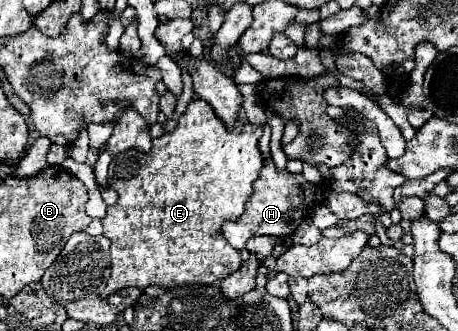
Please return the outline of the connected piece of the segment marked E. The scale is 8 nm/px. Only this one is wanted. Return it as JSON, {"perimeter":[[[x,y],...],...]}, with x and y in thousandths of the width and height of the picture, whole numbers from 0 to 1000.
{"perimeter":[[[419,299],[406,341],[393,347],[389,384],[376,402],[336,420],[328,462],[306,462],[293,450],[245,480],[236,553],[258,583],[258,607],[236,625],[236,644],[223,662],[227,710],[245,728],[245,831],[223,885],[227,897],[275,867],[310,873],[323,861],[349,861],[354,873],[380,873],[397,861],[459,861],[524,813],[524,758],[515,758],[485,716],[480,686],[493,662],[524,656],[533,613],[555,583],[550,553],[563,541],[576,498],[563,450],[568,414],[572,384],[524,366],[511,396],[493,396],[450,305]]]}

